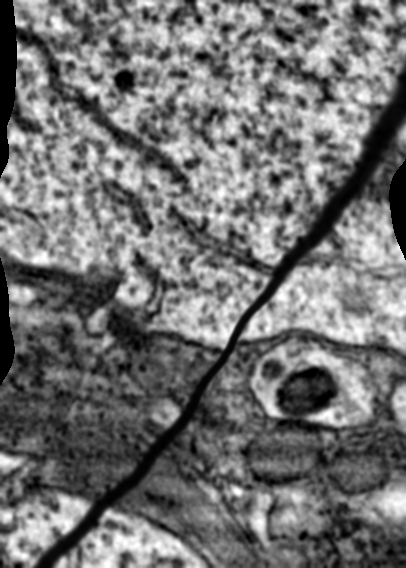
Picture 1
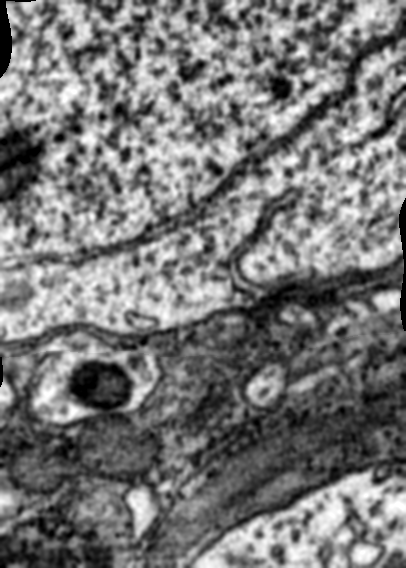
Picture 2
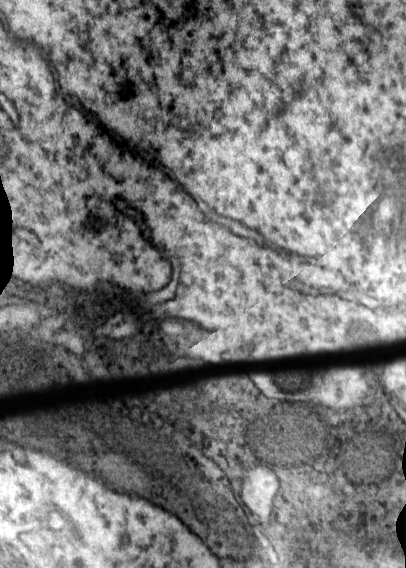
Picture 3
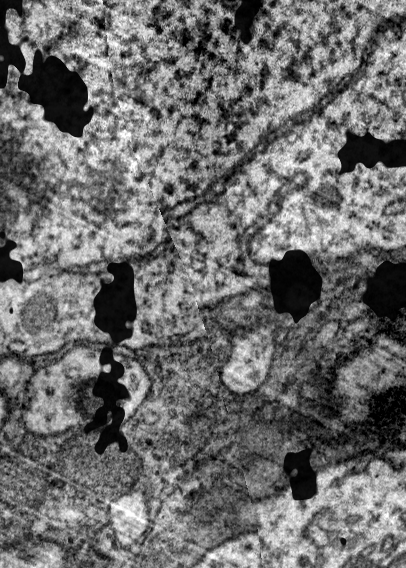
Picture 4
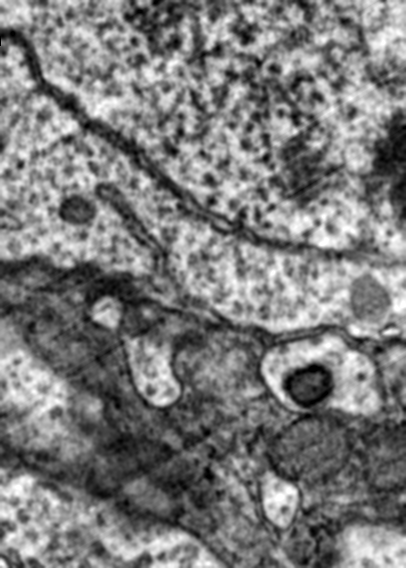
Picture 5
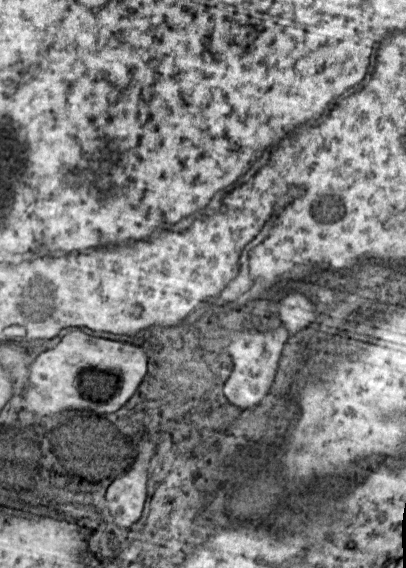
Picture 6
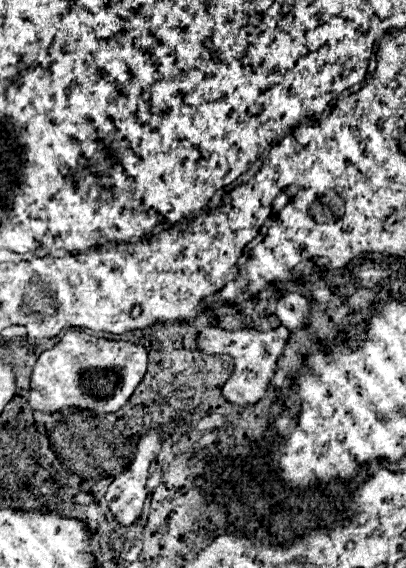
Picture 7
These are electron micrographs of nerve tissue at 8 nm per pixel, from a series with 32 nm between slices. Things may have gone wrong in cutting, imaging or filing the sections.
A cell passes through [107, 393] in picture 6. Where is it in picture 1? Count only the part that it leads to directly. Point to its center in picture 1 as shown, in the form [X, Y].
[294, 381]

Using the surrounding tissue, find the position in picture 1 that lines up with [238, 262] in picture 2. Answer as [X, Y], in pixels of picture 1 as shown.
[155, 284]

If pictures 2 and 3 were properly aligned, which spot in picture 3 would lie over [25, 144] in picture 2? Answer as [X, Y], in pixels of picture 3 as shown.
[381, 148]

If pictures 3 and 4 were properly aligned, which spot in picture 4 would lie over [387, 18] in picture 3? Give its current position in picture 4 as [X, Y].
[37, 36]

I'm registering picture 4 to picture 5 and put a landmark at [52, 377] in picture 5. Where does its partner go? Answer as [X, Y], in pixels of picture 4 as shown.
[350, 363]

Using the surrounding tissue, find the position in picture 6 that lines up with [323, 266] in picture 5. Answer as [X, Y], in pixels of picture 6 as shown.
[82, 266]

